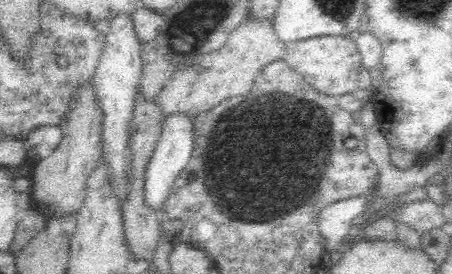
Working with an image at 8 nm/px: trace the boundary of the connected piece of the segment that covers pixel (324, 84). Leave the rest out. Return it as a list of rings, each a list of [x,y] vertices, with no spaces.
[[[323,36],[313,40],[299,40],[287,44],[287,56],[285,62],[299,72],[305,82],[309,82],[315,90],[328,96],[343,96],[347,92],[355,92],[359,84],[359,64],[361,64],[359,50],[353,40],[341,38],[341,36]]]

